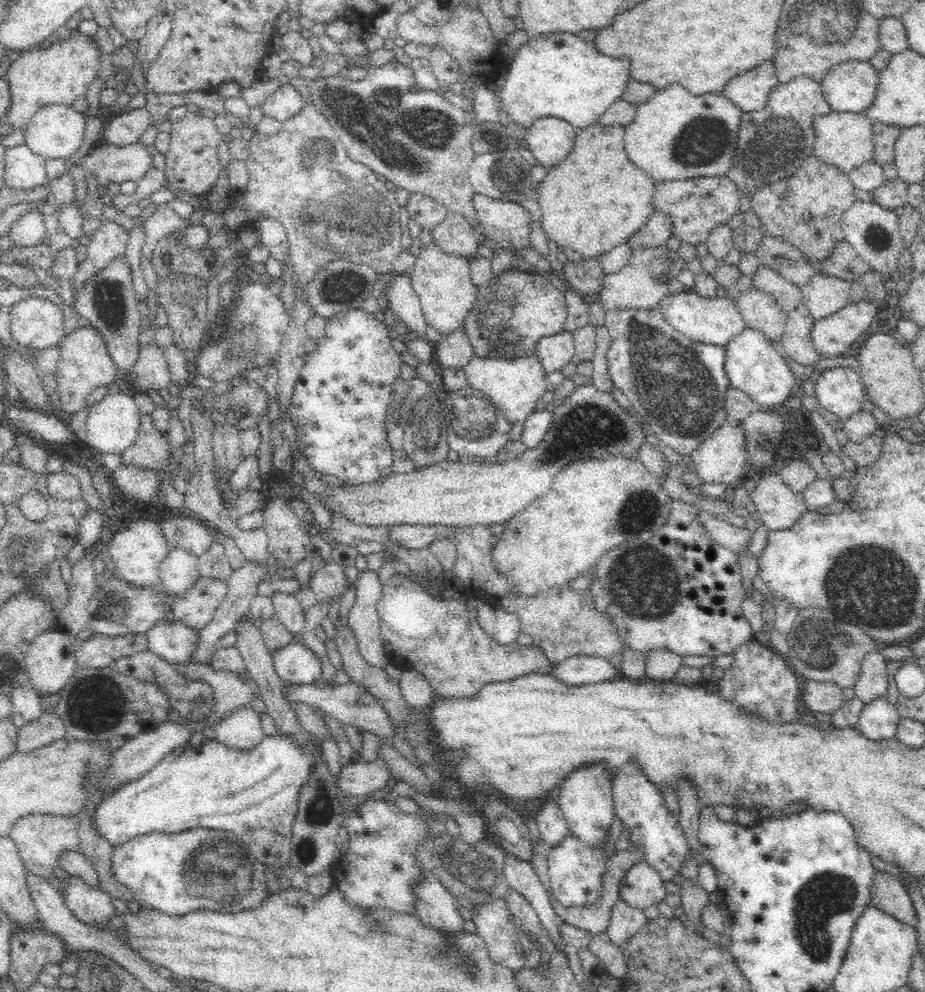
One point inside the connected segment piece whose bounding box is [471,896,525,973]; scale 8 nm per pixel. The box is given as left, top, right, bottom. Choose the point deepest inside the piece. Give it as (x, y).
(493, 919)

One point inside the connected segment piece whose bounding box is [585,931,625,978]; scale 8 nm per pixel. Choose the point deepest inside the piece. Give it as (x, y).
(611, 957)

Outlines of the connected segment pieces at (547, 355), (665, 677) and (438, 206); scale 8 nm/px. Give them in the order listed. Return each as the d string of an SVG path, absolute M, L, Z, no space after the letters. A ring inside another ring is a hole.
M564 330L556 335L543 337L537 348L547 374L564 370L570 365L575 354L574 334Z
M666 647L650 648L645 653L645 677L647 680L668 681L683 664L682 656Z
M419 193L411 194L407 209L411 219L431 231L435 225L444 220L448 212L448 207L444 203Z

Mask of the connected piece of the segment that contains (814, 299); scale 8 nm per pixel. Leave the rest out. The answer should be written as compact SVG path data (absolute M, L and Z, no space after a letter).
M815 272L801 289L808 310L816 321L820 321L848 304L850 283L831 274Z

